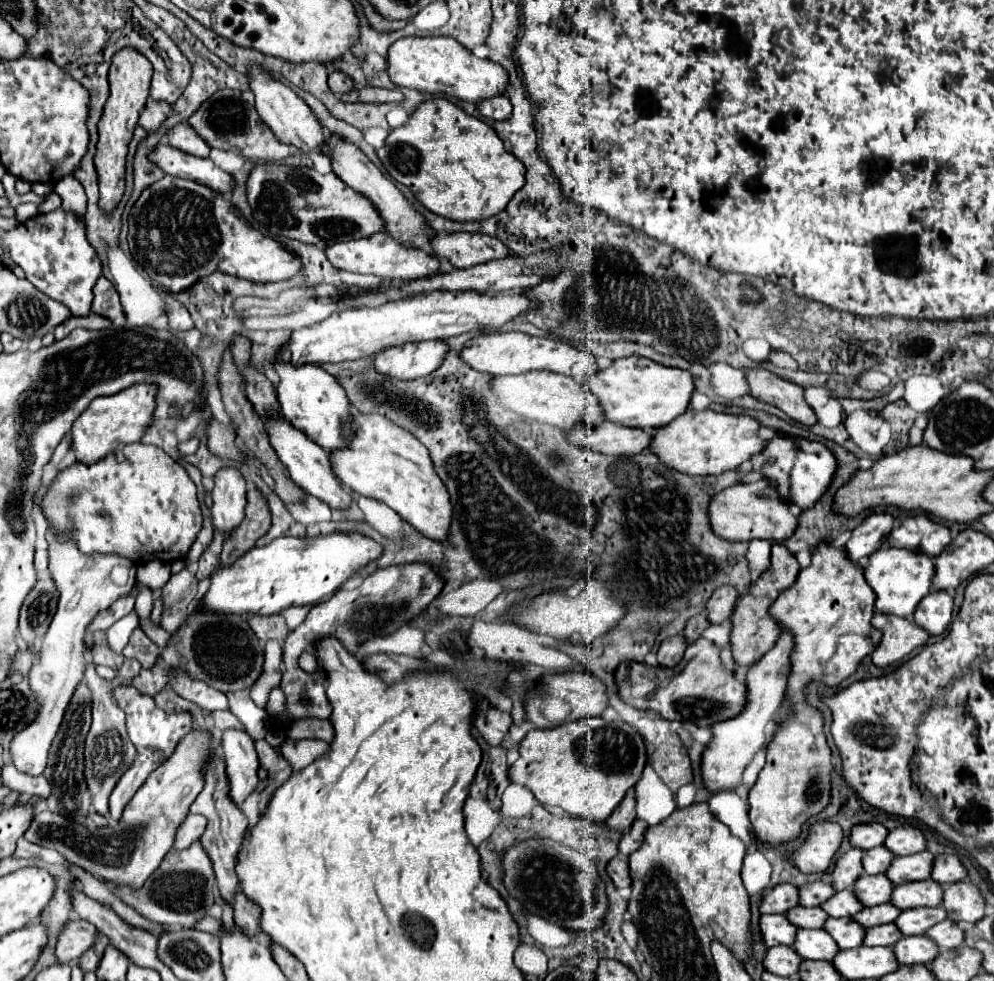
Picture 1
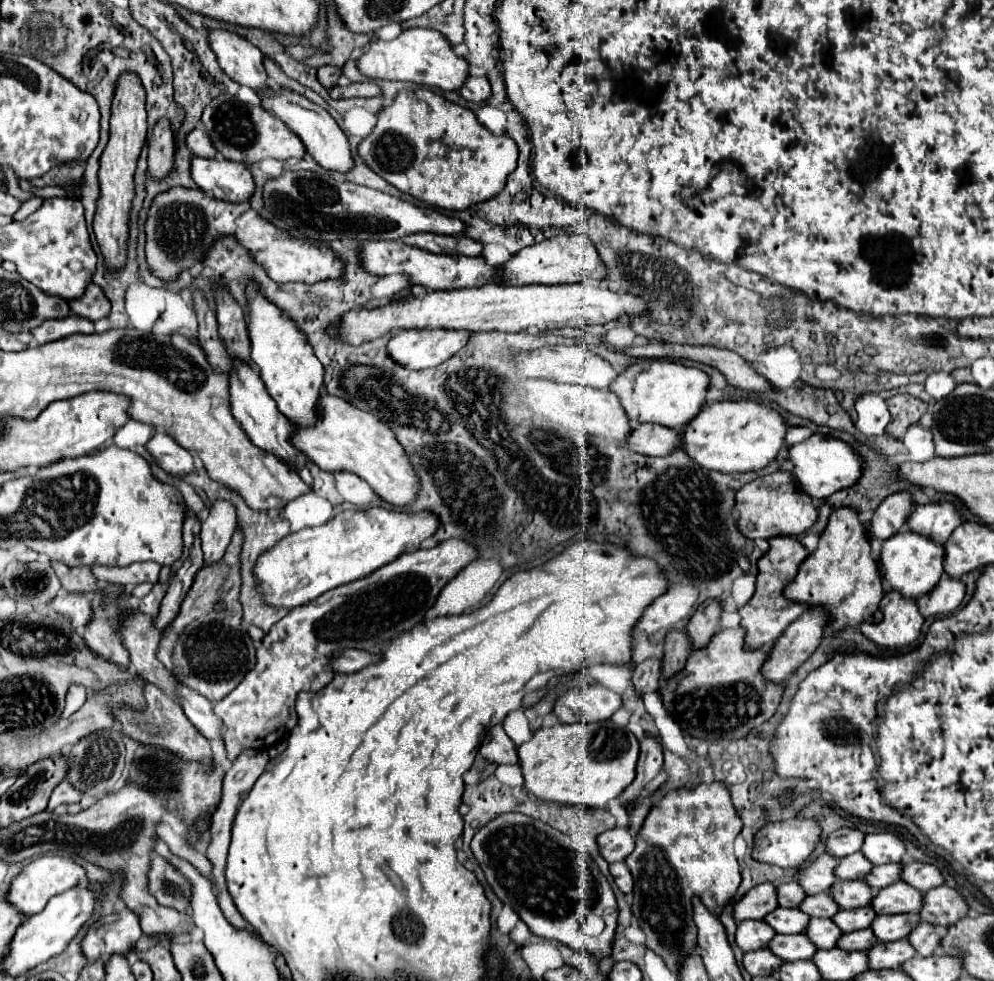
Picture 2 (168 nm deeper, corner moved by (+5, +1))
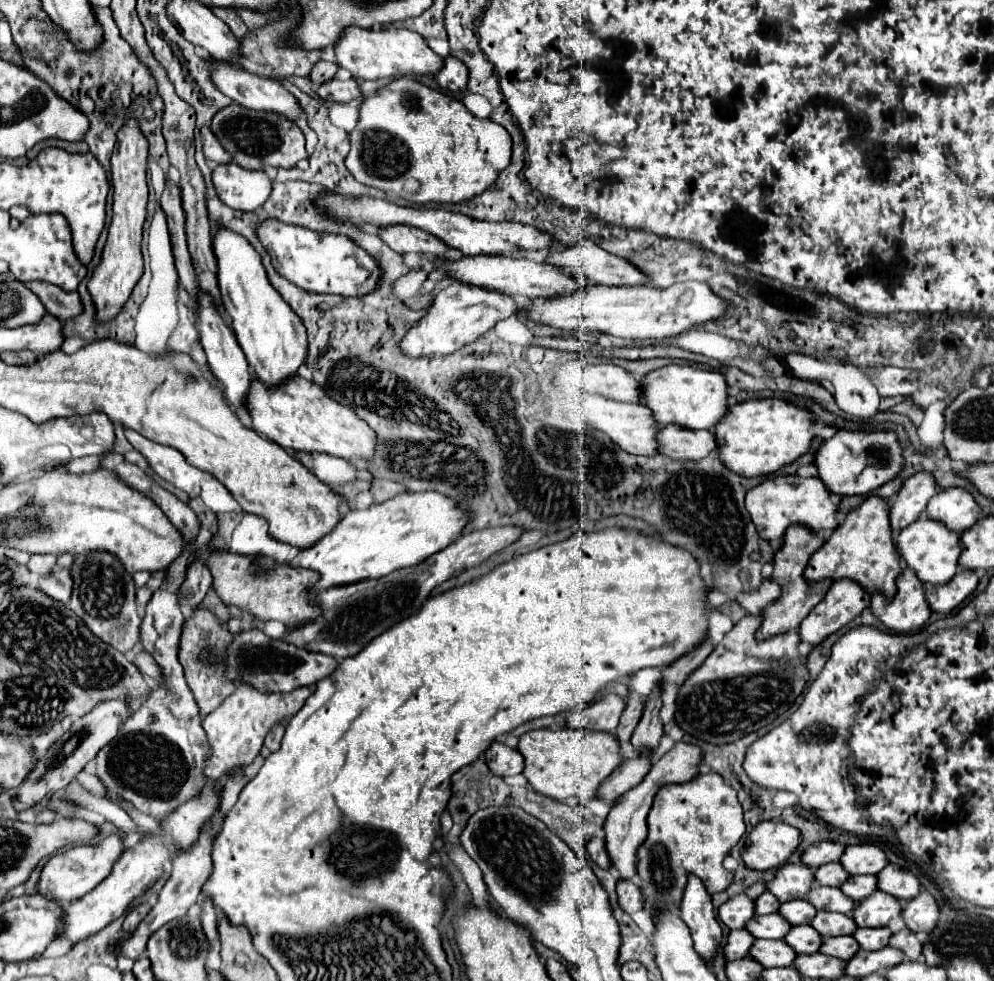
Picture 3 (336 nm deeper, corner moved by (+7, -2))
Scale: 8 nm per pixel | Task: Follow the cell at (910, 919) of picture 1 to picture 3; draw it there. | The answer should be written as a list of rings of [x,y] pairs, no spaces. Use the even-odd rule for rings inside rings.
[[[858,928],[854,932],[854,938],[864,950],[880,950],[888,946],[892,938],[892,930],[890,928]]]

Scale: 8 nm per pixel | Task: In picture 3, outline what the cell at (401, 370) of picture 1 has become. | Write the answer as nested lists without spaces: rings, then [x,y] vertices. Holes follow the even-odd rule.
[[[450,284],[436,298],[428,314],[410,328],[400,342],[400,348],[406,356],[448,356],[460,350],[466,344],[472,344],[496,322],[518,312],[518,306],[510,296],[500,296],[500,292],[488,292],[486,288],[468,288],[466,284]]]

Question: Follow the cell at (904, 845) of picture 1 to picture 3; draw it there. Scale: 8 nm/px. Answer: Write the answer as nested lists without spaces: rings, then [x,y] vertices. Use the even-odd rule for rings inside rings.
[[[858,844],[858,846],[848,846],[840,862],[844,864],[844,868],[848,868],[850,874],[856,876],[856,874],[880,872],[888,864],[888,858],[884,850],[876,844]]]

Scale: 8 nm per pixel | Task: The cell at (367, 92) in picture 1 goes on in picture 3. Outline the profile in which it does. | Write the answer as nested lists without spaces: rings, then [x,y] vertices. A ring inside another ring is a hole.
[[[354,78],[340,82],[340,80],[330,80],[328,84],[322,84],[316,94],[326,100],[326,102],[350,102],[360,98],[360,86]]]

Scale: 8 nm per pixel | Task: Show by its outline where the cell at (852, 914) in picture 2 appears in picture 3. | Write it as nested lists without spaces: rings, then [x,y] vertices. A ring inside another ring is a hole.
[[[818,912],[816,918],[810,922],[824,938],[830,936],[842,936],[842,934],[852,934],[858,926],[852,916],[846,914],[836,914],[836,912]]]

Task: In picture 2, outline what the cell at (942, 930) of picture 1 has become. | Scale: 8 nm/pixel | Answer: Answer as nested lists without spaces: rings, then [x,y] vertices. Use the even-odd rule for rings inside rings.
[[[920,921],[920,925],[916,925],[912,929],[908,941],[916,949],[916,953],[920,953],[922,957],[930,957],[934,951],[938,951],[940,935],[934,931],[934,925]]]

